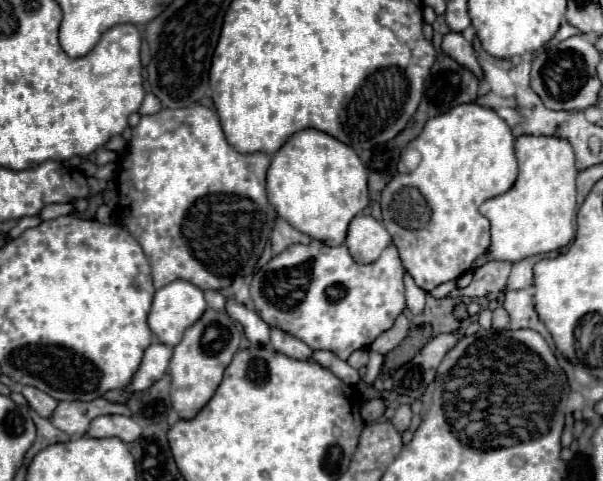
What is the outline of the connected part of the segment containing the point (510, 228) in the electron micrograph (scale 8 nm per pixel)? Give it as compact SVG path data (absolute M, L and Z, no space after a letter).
M519 136L515 142L515 156L519 160L519 176L511 190L489 198L479 212L491 222L491 246L475 260L471 270L489 260L519 262L535 254L547 254L565 248L573 236L575 220L575 156L573 148L563 138L553 136Z

